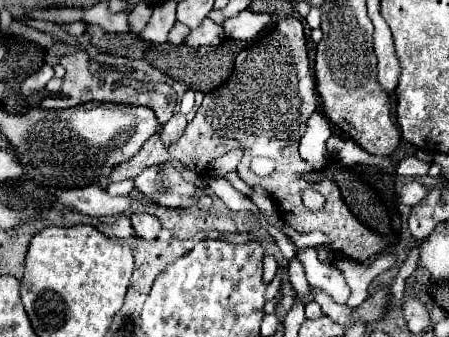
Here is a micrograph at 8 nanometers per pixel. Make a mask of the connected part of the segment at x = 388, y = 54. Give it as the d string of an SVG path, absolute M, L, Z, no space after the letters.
M383 18L371 20L375 26L375 36L373 36L373 44L375 44L375 54L377 54L377 78L379 78L379 86L383 92L391 94L397 88L399 82L399 58L395 56L395 46L393 46L393 36L391 30L387 26L387 22Z

